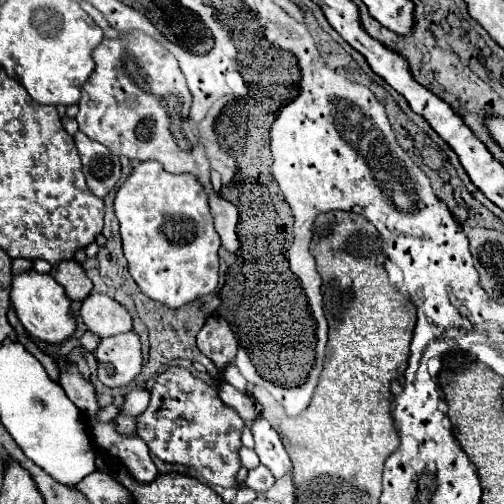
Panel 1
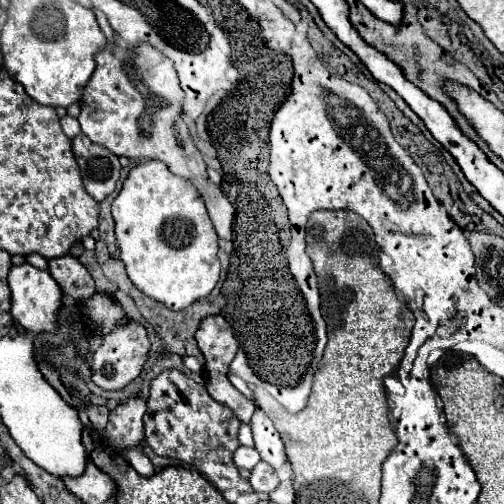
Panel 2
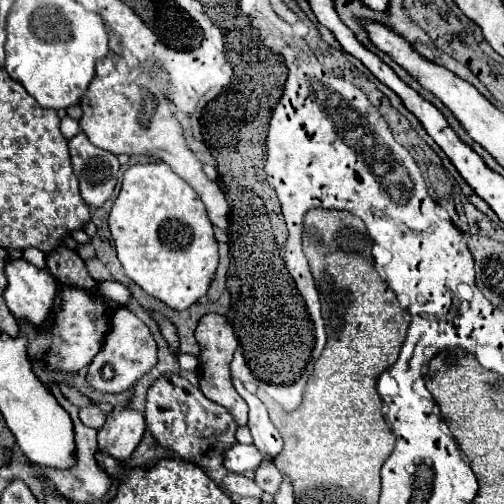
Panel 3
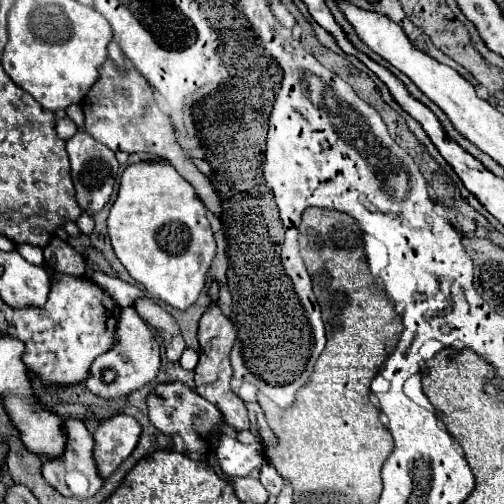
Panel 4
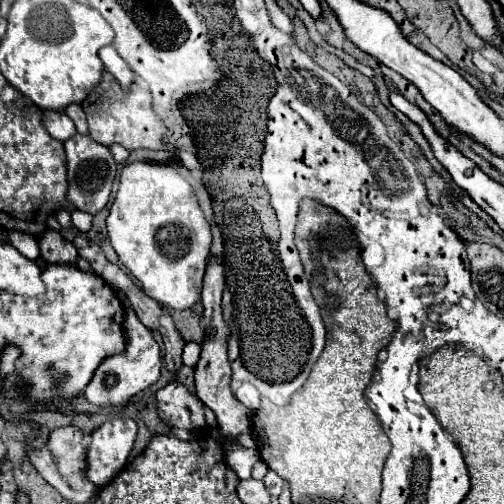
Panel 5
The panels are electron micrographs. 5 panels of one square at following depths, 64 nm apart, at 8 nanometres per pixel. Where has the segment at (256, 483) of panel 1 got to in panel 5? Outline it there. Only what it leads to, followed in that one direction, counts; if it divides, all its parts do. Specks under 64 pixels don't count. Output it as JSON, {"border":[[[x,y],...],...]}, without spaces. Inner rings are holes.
{"border":[[[268,470],[262,482],[264,482],[266,490],[268,490],[272,496],[280,496],[280,492],[282,492],[282,488],[284,488],[284,480],[282,480],[274,470]]]}

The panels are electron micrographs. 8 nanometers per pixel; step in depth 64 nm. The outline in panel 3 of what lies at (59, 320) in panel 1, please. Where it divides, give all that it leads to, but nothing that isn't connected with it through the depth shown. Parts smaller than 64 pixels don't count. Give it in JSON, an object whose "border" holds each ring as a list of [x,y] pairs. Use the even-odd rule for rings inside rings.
{"border":[[[22,258],[8,260],[6,278],[8,278],[8,286],[4,292],[4,300],[10,308],[10,312],[16,316],[16,320],[24,320],[28,324],[40,326],[48,318],[50,310],[54,308],[54,298],[58,294],[58,282],[52,278],[52,274],[48,270],[40,270]]]}

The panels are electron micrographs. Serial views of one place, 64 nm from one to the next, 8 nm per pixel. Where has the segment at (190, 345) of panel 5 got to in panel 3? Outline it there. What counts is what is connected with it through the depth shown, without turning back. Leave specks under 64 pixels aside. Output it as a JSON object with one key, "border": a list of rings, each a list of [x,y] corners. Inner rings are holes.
{"border":[[[178,354],[180,368],[187,371],[196,371],[199,366],[199,359],[191,354]]]}

